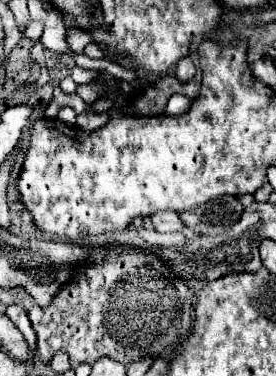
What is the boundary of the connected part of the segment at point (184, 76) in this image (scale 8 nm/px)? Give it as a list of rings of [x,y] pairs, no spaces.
[[[183,57],[179,63],[177,63],[177,71],[175,71],[175,77],[181,81],[181,83],[187,83],[191,81],[195,75],[195,67],[191,63],[189,57]]]

